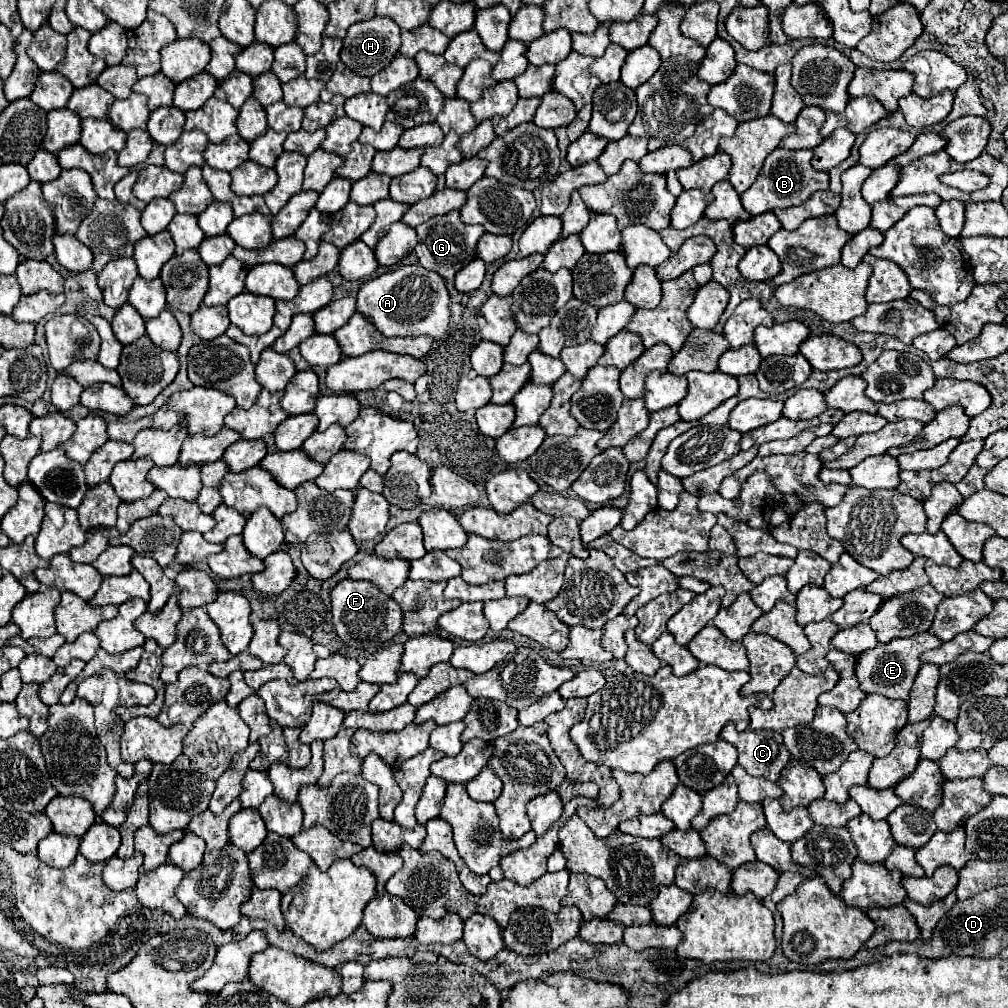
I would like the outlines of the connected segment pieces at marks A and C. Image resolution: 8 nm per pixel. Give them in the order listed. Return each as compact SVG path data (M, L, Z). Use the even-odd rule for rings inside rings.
M420 264L400 266L378 278L366 280L358 292L358 310L366 314L386 338L390 336L420 336L428 334L440 338L448 330L450 310L448 310L448 290L444 278Z
M730 722L720 732L722 740L728 740L738 750L738 764L752 776L762 776L776 782L782 768L790 760L790 752L782 742L782 734L776 730L750 730L738 732Z

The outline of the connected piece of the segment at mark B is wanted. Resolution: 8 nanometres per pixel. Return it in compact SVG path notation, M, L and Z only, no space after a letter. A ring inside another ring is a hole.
M776 148L764 162L756 182L750 186L750 190L740 194L742 206L752 214L764 214L776 208L788 208L788 206L798 206L804 200L808 200L814 192L826 190L828 188L828 174L818 172L810 164L812 160L812 150L786 150L786 148Z

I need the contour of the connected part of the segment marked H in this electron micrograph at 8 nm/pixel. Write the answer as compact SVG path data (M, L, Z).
M376 16L368 22L358 22L348 28L348 36L344 38L340 58L358 76L374 76L386 64L390 64L390 60L398 54L398 48L400 48L400 28L390 18Z

